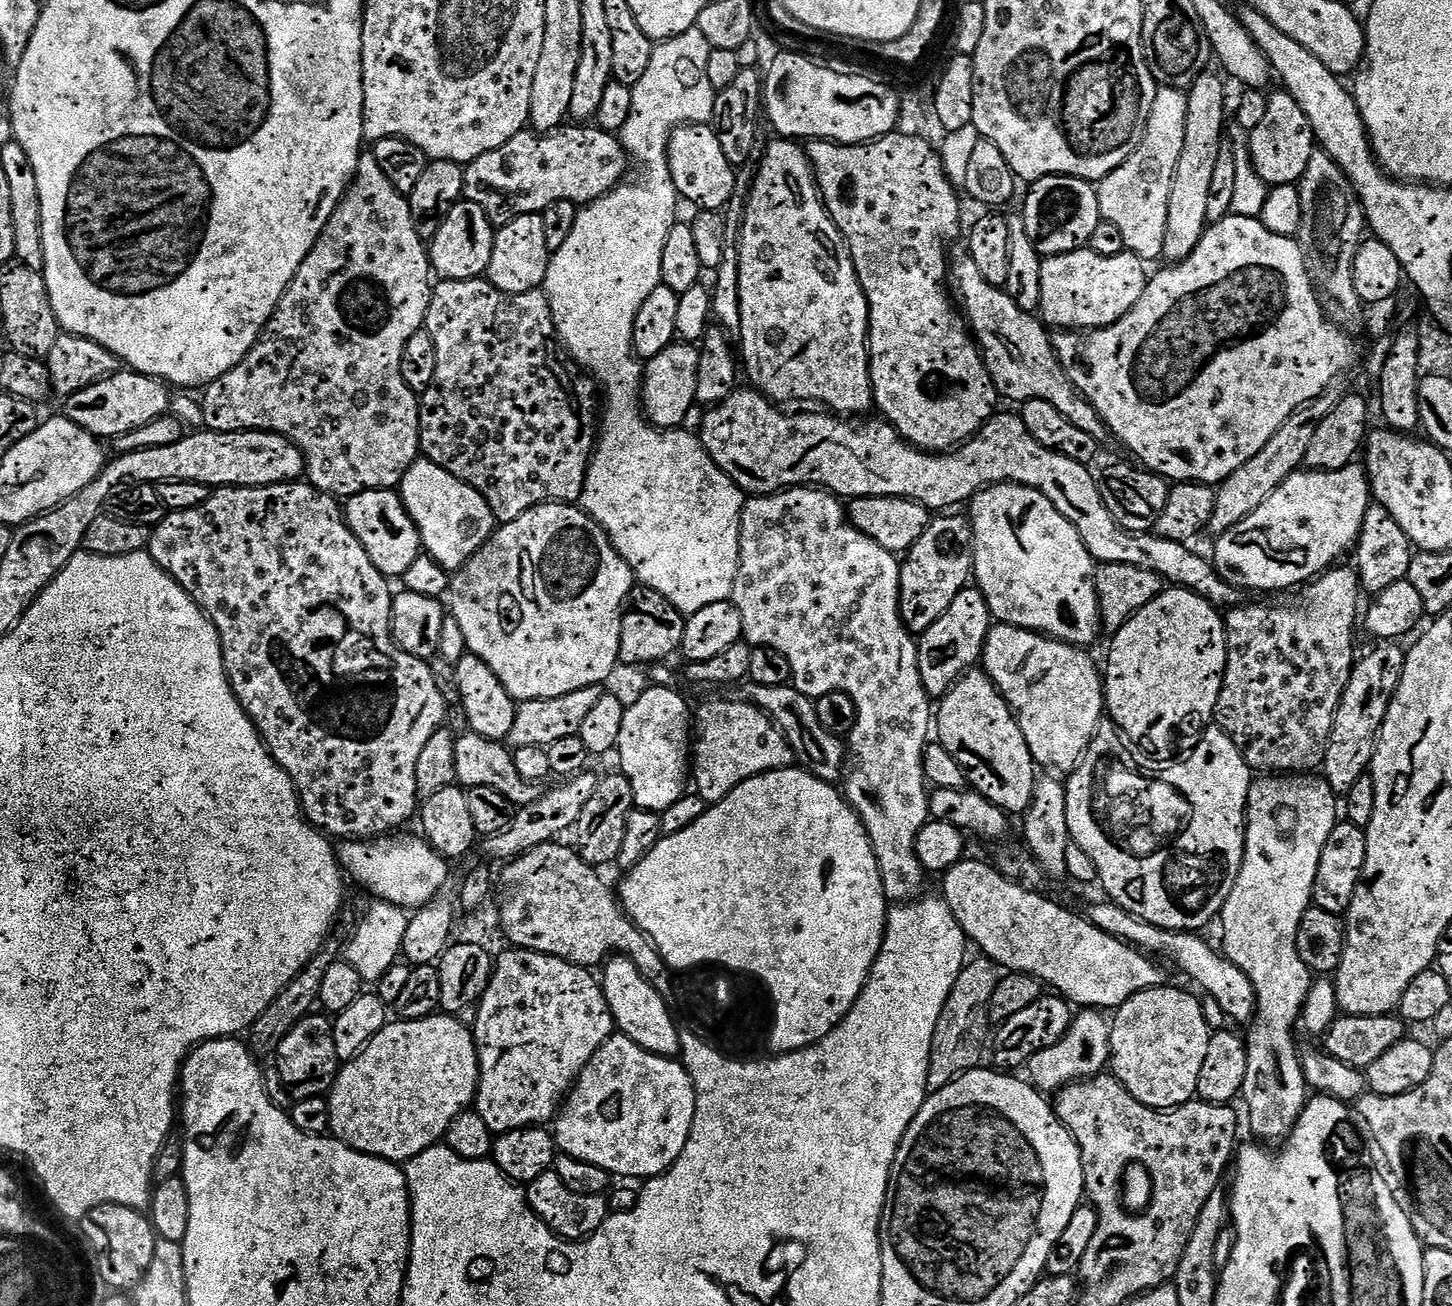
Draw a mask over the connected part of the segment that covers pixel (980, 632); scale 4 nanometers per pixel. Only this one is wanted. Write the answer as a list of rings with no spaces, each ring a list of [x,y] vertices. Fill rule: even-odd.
[[[969,586],[963,588],[950,602],[950,610],[934,622],[934,626],[927,628],[918,640],[918,670],[922,676],[922,686],[929,697],[943,698],[946,693],[953,691],[956,679],[984,655],[984,643],[988,631],[993,626],[992,611],[984,600],[979,588]]]

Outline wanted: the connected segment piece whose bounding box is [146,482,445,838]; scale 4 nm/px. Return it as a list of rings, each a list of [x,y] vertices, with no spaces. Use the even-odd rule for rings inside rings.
[[[293,482],[291,484],[271,484],[270,486],[262,486],[261,488],[218,488],[209,495],[206,502],[202,502],[198,506],[194,506],[190,510],[182,510],[181,512],[168,512],[159,524],[152,528],[152,537],[147,546],[147,552],[152,555],[154,562],[158,562],[158,566],[162,566],[162,570],[166,570],[166,574],[170,574],[170,578],[174,578],[174,582],[178,582],[178,586],[182,586],[182,590],[186,590],[186,594],[190,594],[190,598],[194,598],[194,602],[203,610],[210,618],[210,622],[218,630],[218,638],[222,646],[222,658],[224,659],[224,669],[228,675],[228,681],[232,683],[234,694],[239,698],[244,712],[250,719],[252,724],[260,732],[260,736],[264,740],[264,744],[268,748],[268,753],[278,762],[278,766],[282,766],[282,770],[286,770],[286,774],[294,782],[296,791],[300,798],[300,806],[304,813],[304,819],[312,825],[313,828],[320,829],[325,834],[331,834],[333,837],[339,838],[379,838],[385,834],[395,833],[408,819],[415,817],[418,812],[418,793],[416,791],[416,771],[418,770],[418,754],[422,754],[422,749],[426,747],[426,742],[430,742],[430,734],[434,734],[445,723],[444,720],[444,696],[440,693],[440,688],[436,685],[436,676],[428,669],[429,665],[425,661],[414,658],[410,654],[406,654],[406,650],[402,650],[396,644],[396,639],[392,636],[392,598],[393,589],[388,589],[390,584],[389,577],[382,575],[378,570],[378,566],[374,566],[374,562],[370,562],[370,554],[366,554],[366,550],[362,546],[362,542],[358,542],[355,534],[348,529],[348,521],[345,513],[342,511],[342,504],[337,497],[328,495],[327,491],[321,490],[315,483],[304,484],[305,482]]]

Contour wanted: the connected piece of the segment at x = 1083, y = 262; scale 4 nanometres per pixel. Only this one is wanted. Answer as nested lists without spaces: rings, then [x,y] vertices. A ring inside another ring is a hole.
[[[1085,246],[1076,252],[1041,259],[1038,278],[1042,282],[1042,298],[1038,316],[1052,330],[1095,330],[1118,322],[1142,298],[1150,279],[1144,273],[1145,261],[1133,252],[1119,250],[1113,256],[1091,252]]]

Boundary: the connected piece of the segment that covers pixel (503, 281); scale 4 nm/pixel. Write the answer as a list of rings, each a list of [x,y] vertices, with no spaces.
[[[531,212],[516,216],[508,224],[501,224],[495,229],[490,266],[486,273],[489,284],[510,294],[535,292],[543,285],[550,259],[548,228],[544,225],[544,219],[543,215]]]

